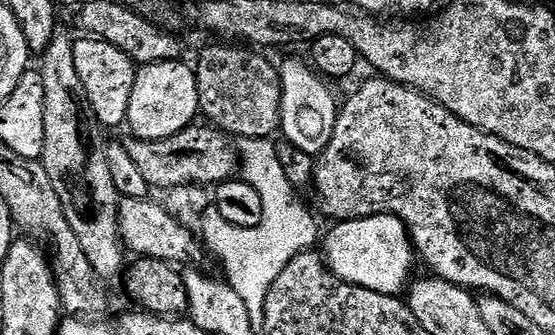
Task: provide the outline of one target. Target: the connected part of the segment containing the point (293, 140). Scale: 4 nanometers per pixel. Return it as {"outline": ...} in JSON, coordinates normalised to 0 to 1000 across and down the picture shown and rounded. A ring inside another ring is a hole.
{"outline":[[[517,176],[506,197],[505,391],[515,427],[528,433],[562,472],[582,454],[591,433],[607,343],[596,304],[600,287],[591,248],[546,176]]]}

